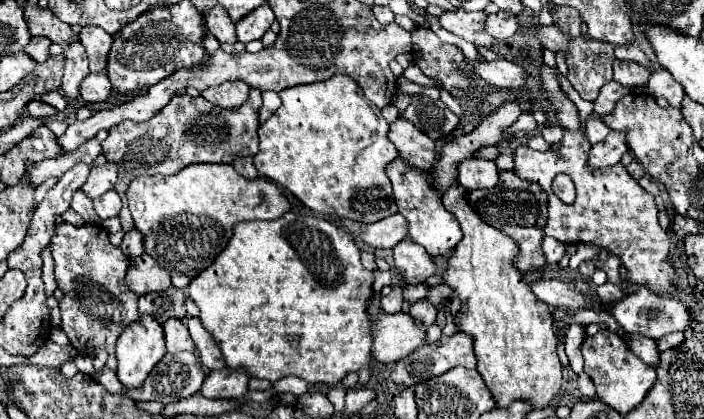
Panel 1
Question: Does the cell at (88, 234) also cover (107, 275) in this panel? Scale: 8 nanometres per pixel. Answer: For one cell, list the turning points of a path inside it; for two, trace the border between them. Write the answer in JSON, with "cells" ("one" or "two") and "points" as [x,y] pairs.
{"cells":"one","points":[[95,255]]}

